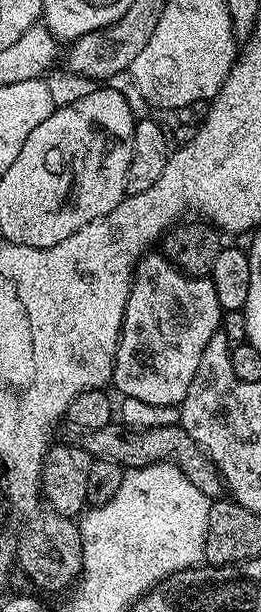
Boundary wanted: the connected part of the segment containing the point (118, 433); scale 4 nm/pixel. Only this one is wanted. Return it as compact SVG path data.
M112 422L101 426L101 430L89 430L79 432L77 436L79 447L84 448L87 453L96 460L105 462L117 462L125 470L132 468L144 468L150 464L175 464L209 498L219 498L224 495L225 485L223 477L220 476L217 466L189 438L189 434L179 424L173 426L161 426L160 428L129 428L119 422Z

